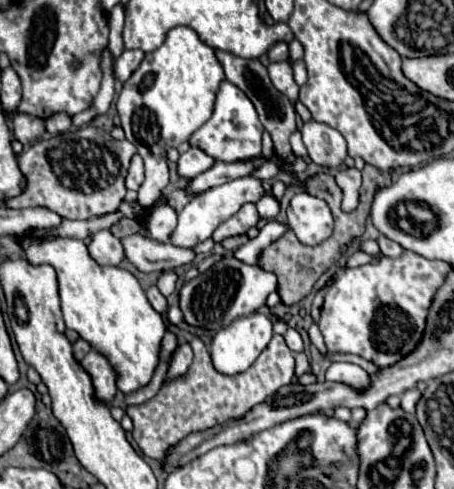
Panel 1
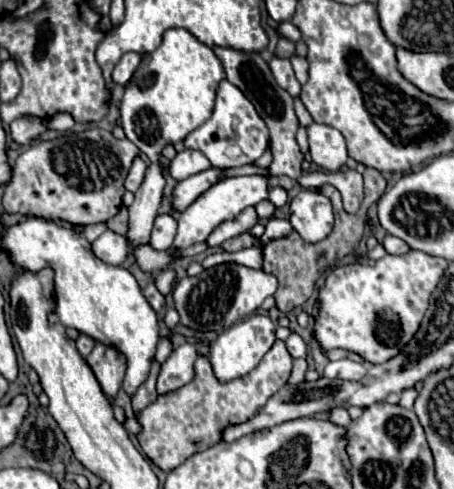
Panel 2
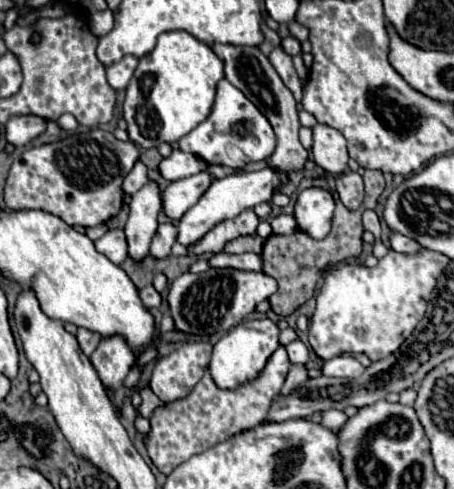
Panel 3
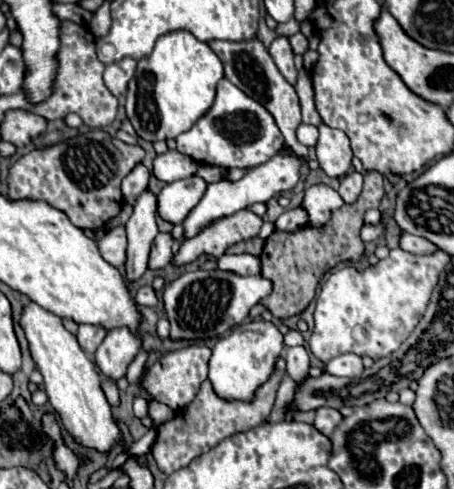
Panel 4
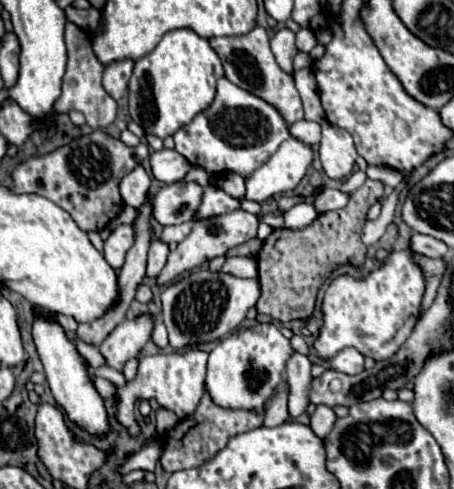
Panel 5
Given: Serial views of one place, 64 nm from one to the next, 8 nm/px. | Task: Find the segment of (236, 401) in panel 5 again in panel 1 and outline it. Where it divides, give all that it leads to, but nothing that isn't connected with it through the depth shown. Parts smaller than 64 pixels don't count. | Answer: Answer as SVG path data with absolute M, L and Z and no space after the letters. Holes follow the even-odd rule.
M254 312L250 316L242 316L236 318L232 324L228 324L226 328L218 330L212 344L210 344L210 354L212 354L212 362L214 368L222 374L238 374L242 370L248 370L252 366L252 362L260 356L260 352L268 346L272 338L272 322L270 318L260 312Z

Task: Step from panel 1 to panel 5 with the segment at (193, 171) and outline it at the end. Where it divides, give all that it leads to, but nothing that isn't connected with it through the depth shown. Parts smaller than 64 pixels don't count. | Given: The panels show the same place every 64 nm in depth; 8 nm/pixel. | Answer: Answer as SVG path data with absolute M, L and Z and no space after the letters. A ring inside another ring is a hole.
M166 148L150 156L150 166L152 166L154 178L164 184L182 180L186 172L192 168L188 160L184 160L184 156L180 156L176 150L166 150Z

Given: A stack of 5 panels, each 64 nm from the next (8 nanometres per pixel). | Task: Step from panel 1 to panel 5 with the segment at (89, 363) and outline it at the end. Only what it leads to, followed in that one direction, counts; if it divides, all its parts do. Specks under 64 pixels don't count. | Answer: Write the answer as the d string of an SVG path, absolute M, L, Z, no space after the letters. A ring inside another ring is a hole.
M148 314L118 324L100 344L100 354L106 366L122 372L124 364L130 358L136 358L144 348L144 344L150 340L152 328L154 328L154 320Z

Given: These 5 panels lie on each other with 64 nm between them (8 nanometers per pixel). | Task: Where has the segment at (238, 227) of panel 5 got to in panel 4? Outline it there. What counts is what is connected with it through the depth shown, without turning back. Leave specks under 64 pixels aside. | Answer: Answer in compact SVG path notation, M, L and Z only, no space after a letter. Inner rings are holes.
M240 210L238 214L220 218L212 222L198 236L184 240L178 254L174 254L176 264L188 264L198 260L202 254L206 256L222 256L224 250L240 240L248 240L258 236L262 226L262 218L250 210Z

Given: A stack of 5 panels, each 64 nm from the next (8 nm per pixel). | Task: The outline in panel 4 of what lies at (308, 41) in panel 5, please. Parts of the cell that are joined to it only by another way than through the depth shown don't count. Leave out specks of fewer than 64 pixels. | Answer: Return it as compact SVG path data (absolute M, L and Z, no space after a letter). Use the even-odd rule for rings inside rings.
M300 32L294 34L294 36L290 36L288 40L290 40L290 46L292 46L294 54L304 54L308 50L308 40Z

